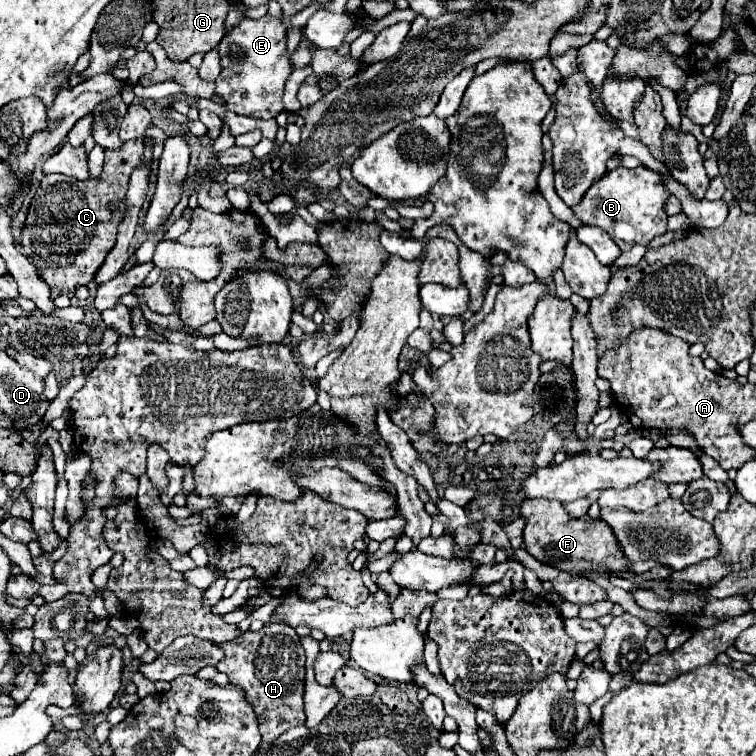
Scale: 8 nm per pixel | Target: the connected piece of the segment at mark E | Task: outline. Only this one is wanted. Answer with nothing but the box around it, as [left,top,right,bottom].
[216,17,292,119]

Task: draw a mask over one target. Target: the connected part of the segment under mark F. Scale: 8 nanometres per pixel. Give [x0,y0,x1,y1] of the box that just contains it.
[520,499,628,575]

